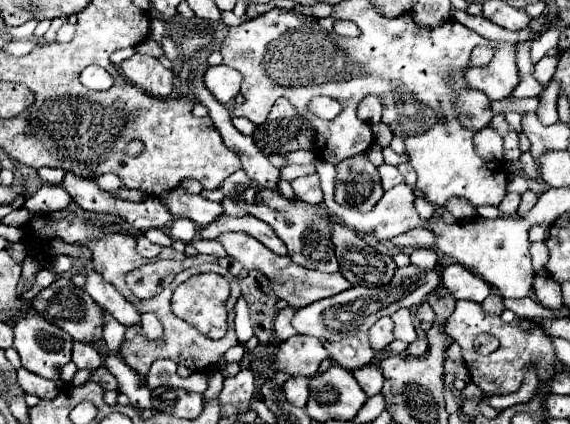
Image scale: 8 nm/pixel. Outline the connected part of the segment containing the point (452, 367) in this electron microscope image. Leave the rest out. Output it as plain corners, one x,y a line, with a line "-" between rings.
448,358
448,368
444,368
445,374
449,372
455,373
456,377
468,383
471,382
471,377
467,367
464,364
456,364

